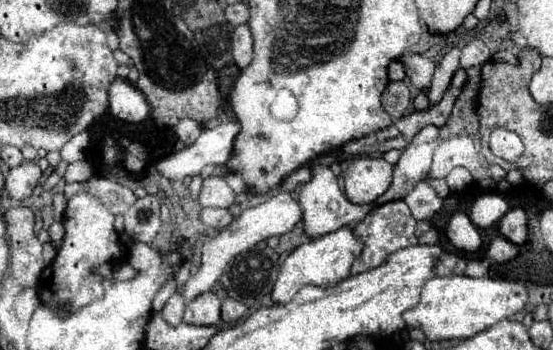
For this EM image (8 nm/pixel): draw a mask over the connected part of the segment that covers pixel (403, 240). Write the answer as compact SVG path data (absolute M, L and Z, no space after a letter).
M398 200L398 202L388 202L388 204L380 206L380 208L374 208L374 210L358 224L358 228L354 230L356 236L364 240L364 250L362 250L362 254L354 260L352 272L366 272L366 270L370 270L370 268L380 266L382 262L386 262L386 258L388 258L390 254L394 254L394 250L414 246L414 244L416 244L414 230L416 230L416 220L412 218L406 202Z

